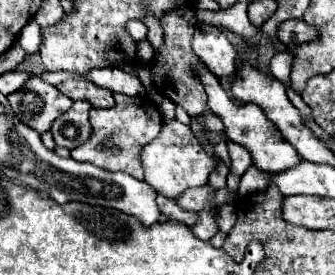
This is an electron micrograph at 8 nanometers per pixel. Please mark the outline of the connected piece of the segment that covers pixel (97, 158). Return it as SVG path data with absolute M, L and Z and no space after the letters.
M116 93L116 105L110 109L90 109L90 123L92 123L92 137L72 149L72 157L76 161L86 161L96 167L108 169L108 171L124 171L128 175L134 175L136 179L144 179L142 175L142 163L140 163L140 151L146 143L154 141L162 129L162 113L158 111L156 103L152 103L146 97L128 97L122 93Z

